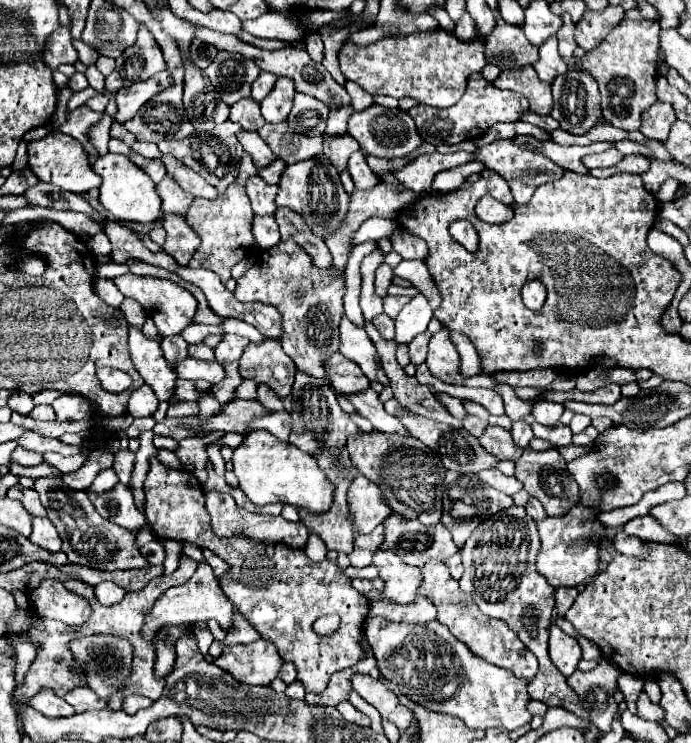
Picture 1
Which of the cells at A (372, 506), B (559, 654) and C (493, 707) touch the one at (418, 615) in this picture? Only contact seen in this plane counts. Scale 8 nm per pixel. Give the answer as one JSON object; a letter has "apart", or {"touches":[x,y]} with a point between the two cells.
{"A":"apart","B":"apart","C":{"touches":[400,623]}}

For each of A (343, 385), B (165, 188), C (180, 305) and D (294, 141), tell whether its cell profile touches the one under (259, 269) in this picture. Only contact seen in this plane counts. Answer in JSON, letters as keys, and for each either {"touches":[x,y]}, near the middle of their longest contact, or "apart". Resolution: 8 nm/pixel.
{"A":{"touches":[324,367]},"B":"apart","C":"apart","D":"apart"}

